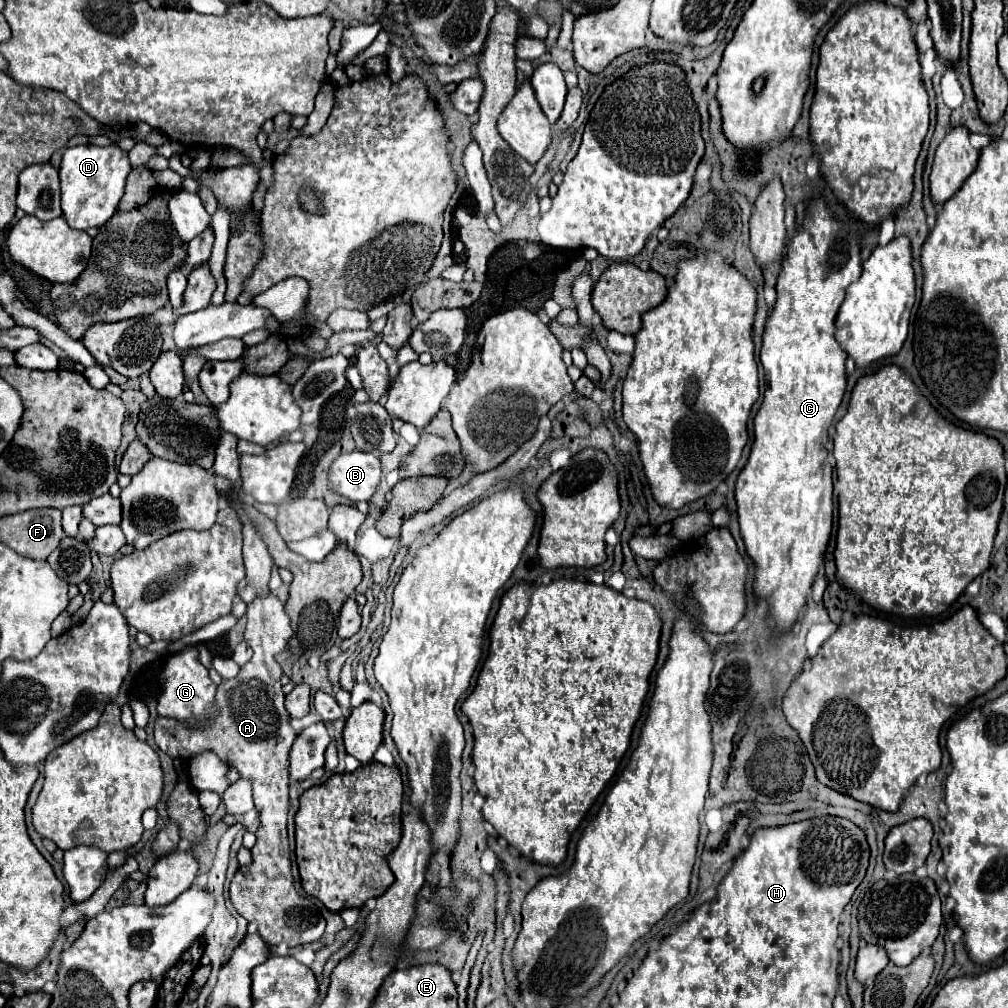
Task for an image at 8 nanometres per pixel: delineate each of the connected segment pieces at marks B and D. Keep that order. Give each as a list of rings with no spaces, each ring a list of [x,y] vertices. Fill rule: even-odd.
[[[342,453],[330,467],[330,489],[352,501],[368,501],[380,481],[380,461],[374,453]]]
[[[78,145],[68,147],[60,165],[60,185],[62,185],[62,211],[66,223],[72,229],[90,229],[104,225],[124,195],[124,183],[130,173],[128,153],[118,145],[98,147],[98,145]]]

